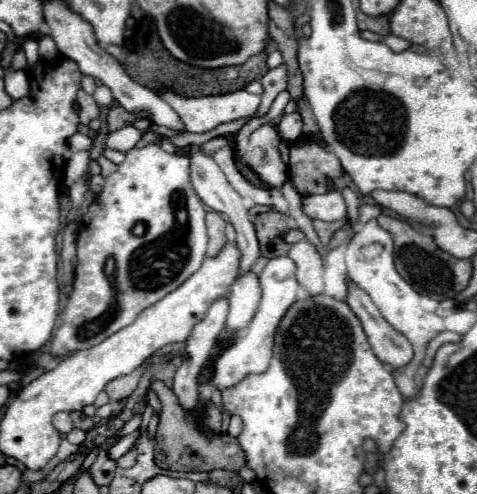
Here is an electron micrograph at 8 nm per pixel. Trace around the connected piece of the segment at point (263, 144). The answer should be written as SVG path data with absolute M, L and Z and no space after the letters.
M265 124L249 136L249 152L245 162L271 188L279 188L287 178L287 166L279 156L279 144L281 140L275 124Z

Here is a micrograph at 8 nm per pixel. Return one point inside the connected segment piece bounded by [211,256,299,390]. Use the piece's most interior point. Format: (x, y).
(250, 351)

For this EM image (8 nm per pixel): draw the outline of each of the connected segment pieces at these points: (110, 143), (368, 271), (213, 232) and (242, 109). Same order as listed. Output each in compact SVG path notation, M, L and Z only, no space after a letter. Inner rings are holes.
M129 125L109 133L105 140L105 146L106 148L126 153L139 142L142 135L138 129Z
M369 220L367 224L363 224L363 228L365 228L365 232L361 232L361 230L355 232L355 234L359 234L359 284L365 284L365 292L371 296L371 300L375 302L375 306L379 308L383 318L413 344L413 350L415 350L413 360L409 364L393 370L393 380L395 380L399 392L405 398L409 398L409 396L417 394L417 384L413 380L413 376L415 376L417 368L421 366L421 360L425 356L425 346L431 338L431 332L437 334L437 332L445 330L445 326L437 314L429 314L421 308L421 296L395 270L393 240L391 240L389 232L385 232L375 220ZM369 244L381 244L381 252L377 252L377 256L365 256L365 248L369 248Z
M207 212L207 234L209 234L209 248L207 256L213 258L221 252L221 248L227 244L225 240L225 220L217 212Z
M161 90L161 98L173 106L173 110L185 122L187 132L209 132L217 128L217 124L231 122L245 118L247 114L255 114L261 98L249 94L245 90L221 94L221 96L199 96L199 98L185 98L173 94L171 90Z

